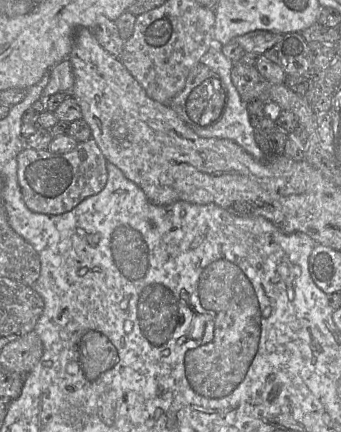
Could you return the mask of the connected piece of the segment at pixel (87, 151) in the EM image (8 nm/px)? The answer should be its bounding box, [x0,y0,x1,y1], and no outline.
[17,137,108,215]

